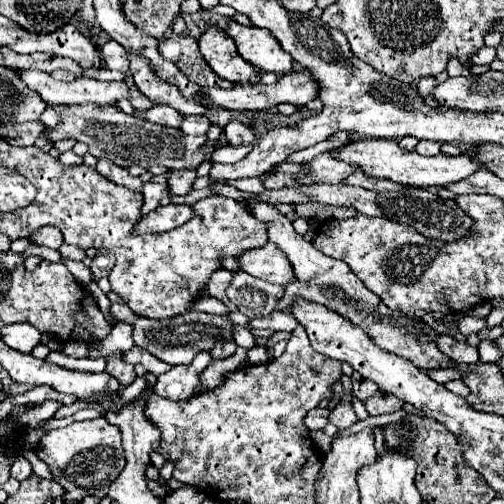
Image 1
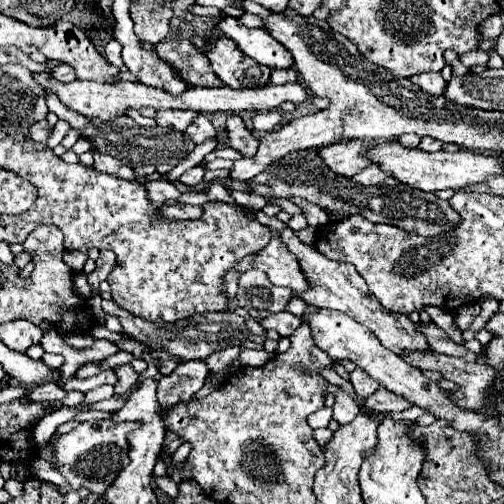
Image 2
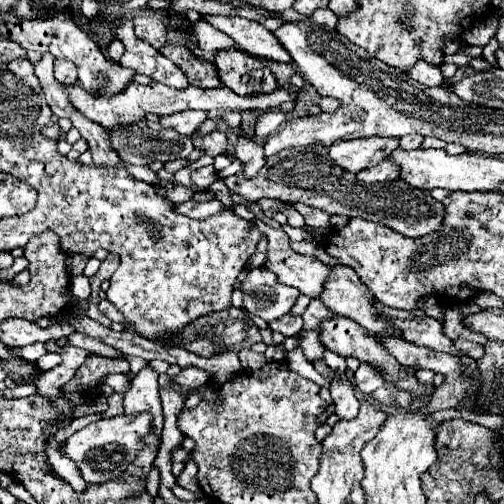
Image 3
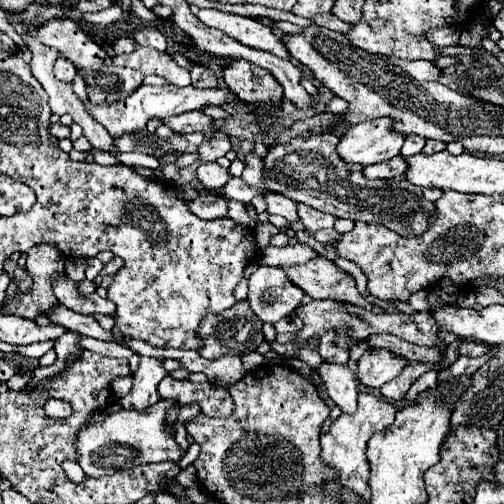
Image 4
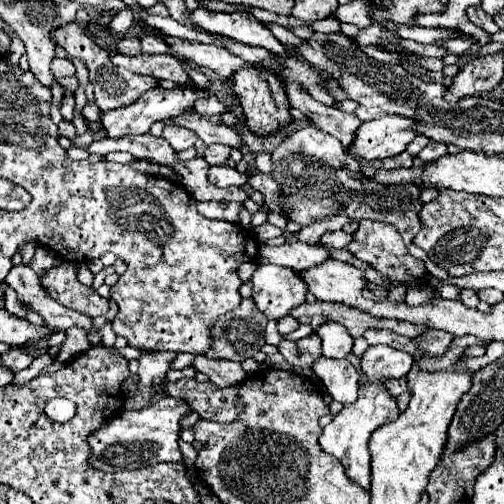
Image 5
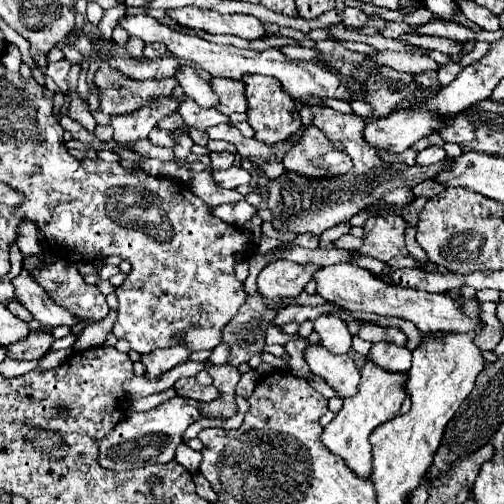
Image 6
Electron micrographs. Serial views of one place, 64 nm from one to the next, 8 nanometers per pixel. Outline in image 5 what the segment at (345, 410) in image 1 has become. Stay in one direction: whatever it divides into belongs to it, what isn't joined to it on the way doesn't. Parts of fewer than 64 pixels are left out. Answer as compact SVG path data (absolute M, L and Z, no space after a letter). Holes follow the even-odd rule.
M320 356L314 362L312 370L322 380L322 384L326 388L326 392L332 396L332 400L342 402L342 404L356 402L360 374L346 358L344 360L332 360L332 358Z

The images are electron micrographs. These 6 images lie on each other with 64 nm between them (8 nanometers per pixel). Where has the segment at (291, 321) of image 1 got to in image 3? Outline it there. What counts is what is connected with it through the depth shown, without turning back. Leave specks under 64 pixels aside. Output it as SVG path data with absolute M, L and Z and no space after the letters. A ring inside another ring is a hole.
M288 312L288 314L280 316L278 320L268 322L268 328L270 328L272 332L280 332L280 334L284 334L284 336L294 336L294 334L298 334L298 332L302 330L302 318Z

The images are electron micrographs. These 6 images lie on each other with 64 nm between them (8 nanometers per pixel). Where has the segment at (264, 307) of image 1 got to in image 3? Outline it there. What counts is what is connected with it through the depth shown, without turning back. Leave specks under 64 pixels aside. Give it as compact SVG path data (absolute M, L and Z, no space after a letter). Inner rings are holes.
M266 268L250 270L240 288L244 292L244 308L266 322L288 314L294 300L300 296L296 288L276 284L276 276Z

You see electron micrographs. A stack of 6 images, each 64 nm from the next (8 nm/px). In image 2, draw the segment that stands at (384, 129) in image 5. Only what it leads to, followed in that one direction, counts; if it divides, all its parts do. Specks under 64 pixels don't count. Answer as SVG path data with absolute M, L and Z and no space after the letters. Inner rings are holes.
M352 140L350 144L334 144L334 146L326 146L320 150L320 158L324 162L324 166L344 178L352 178L356 172L364 170L368 166L368 160L364 160L364 156L360 156L360 152L364 152L364 148L372 148L366 142L360 140Z

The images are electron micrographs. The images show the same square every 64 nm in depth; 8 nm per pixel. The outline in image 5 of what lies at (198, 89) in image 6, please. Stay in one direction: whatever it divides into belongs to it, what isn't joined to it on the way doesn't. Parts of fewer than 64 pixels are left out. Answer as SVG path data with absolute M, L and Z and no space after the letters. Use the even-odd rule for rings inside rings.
M212 98L212 100L200 100L200 104L196 104L196 112L204 116L220 116L226 112L226 108L218 98Z

